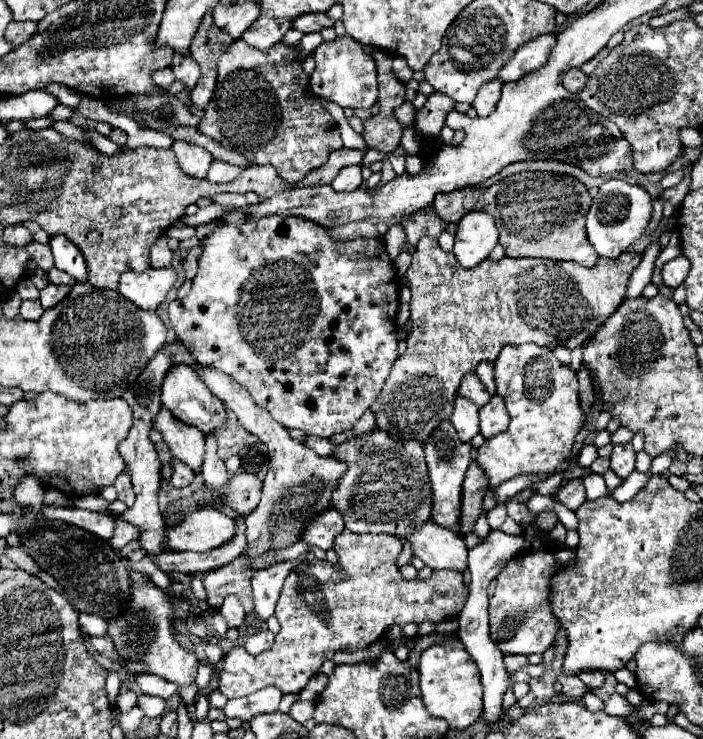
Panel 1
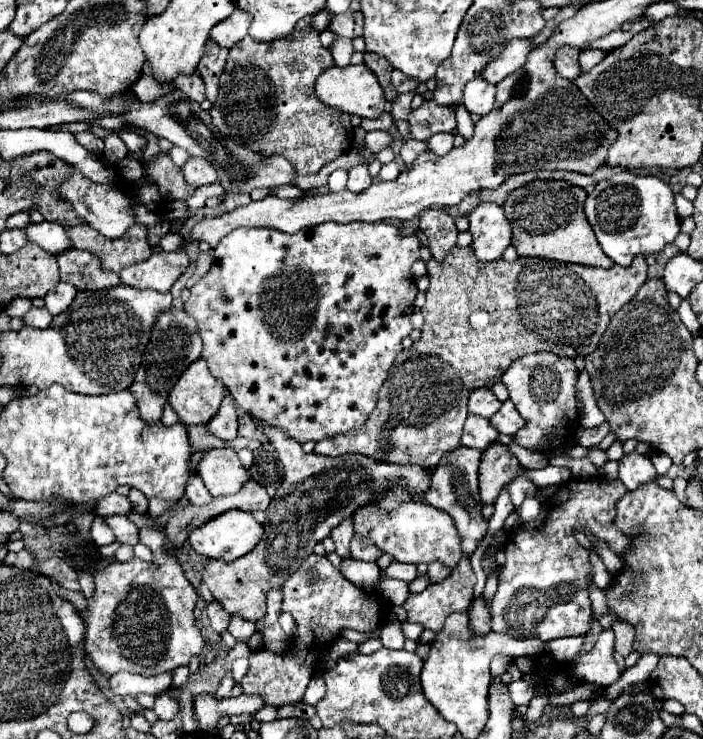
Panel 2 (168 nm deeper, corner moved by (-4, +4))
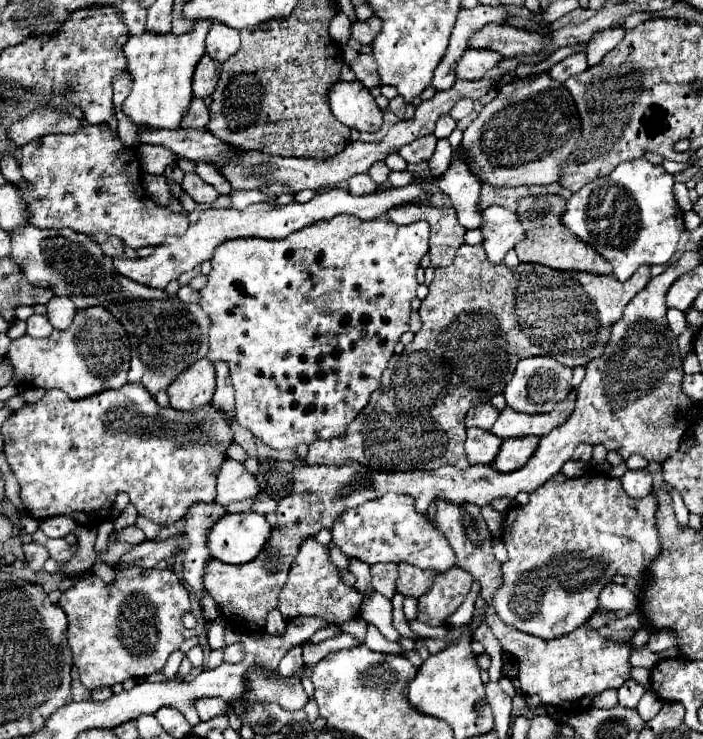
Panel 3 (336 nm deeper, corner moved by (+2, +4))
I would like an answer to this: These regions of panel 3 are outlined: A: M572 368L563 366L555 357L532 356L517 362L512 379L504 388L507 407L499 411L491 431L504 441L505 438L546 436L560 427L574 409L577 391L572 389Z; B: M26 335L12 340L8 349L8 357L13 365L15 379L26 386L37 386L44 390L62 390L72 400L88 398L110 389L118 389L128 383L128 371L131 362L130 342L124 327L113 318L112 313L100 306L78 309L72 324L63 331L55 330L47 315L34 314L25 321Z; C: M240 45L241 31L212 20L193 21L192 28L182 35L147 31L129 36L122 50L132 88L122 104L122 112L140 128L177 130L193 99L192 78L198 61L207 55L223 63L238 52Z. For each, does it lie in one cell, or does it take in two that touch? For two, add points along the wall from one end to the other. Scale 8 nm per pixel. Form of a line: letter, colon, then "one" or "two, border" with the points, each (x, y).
A: two, border (573, 390), (546, 412), (524, 413), (507, 407)
B: two, border (54, 329), (45, 337), (31, 337), (26, 334)
C: two, border (213, 21), (205, 35), (205, 54)

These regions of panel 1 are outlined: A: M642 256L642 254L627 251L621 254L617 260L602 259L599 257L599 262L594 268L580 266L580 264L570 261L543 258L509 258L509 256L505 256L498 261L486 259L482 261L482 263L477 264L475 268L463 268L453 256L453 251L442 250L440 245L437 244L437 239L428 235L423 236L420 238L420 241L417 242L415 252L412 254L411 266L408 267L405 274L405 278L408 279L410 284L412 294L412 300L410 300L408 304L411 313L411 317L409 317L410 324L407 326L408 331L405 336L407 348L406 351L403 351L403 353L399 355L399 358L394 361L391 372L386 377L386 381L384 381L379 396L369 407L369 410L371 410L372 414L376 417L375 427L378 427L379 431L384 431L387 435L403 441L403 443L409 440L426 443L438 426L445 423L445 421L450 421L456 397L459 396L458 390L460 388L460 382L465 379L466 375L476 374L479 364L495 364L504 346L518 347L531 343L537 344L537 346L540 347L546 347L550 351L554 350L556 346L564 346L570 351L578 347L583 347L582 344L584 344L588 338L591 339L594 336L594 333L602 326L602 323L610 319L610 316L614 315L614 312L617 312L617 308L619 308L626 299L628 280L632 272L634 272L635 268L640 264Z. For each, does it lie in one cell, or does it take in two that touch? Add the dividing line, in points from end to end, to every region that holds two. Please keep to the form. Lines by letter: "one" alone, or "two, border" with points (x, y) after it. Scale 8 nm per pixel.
A: one

